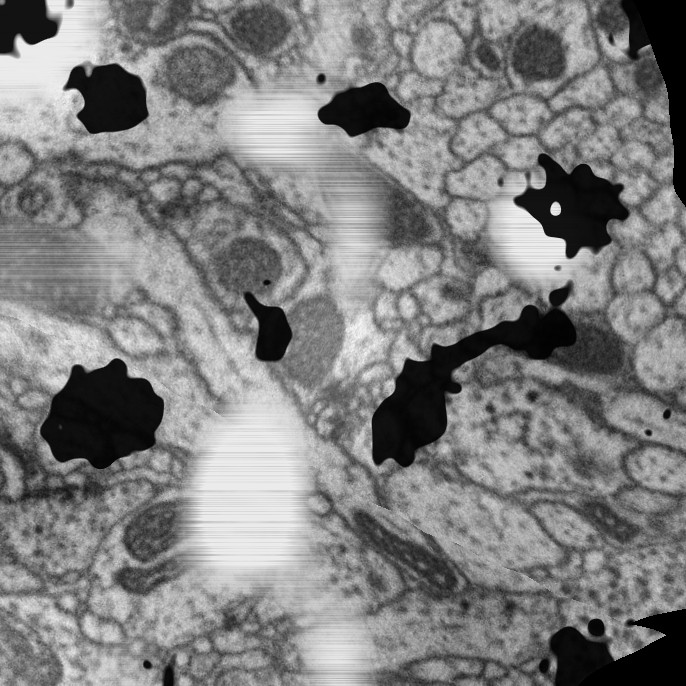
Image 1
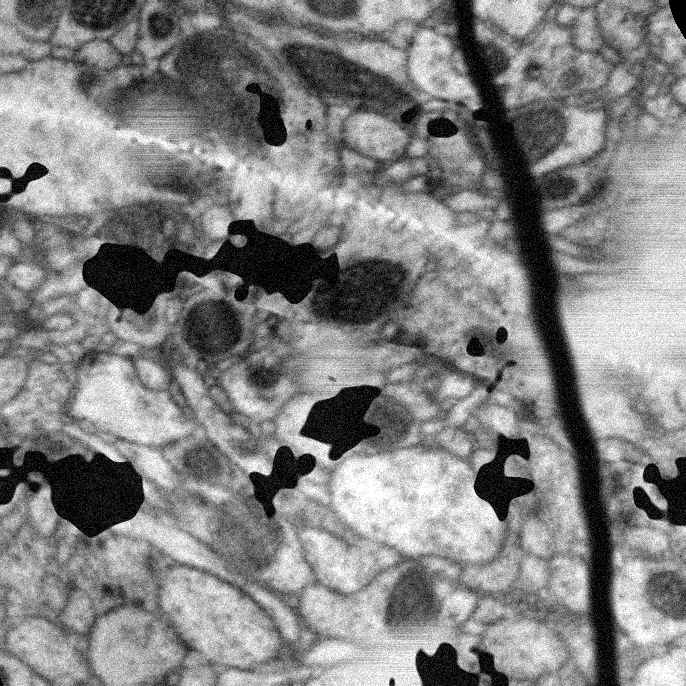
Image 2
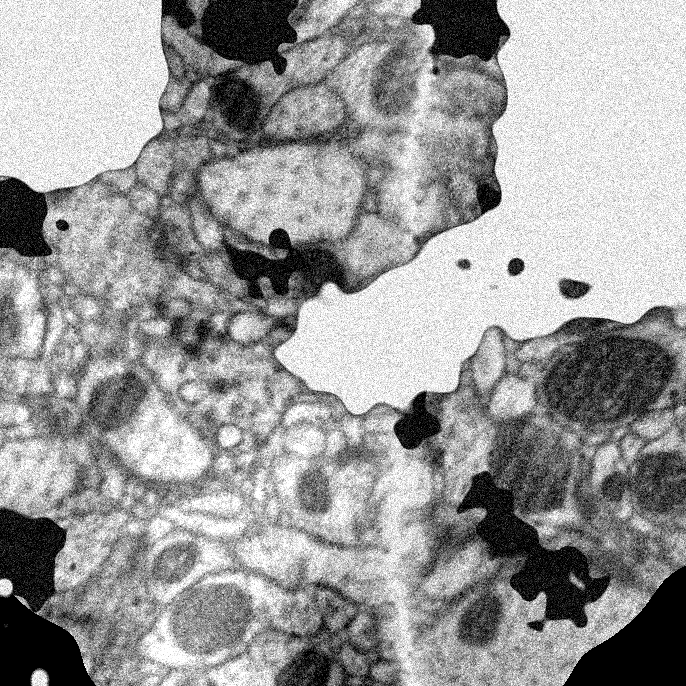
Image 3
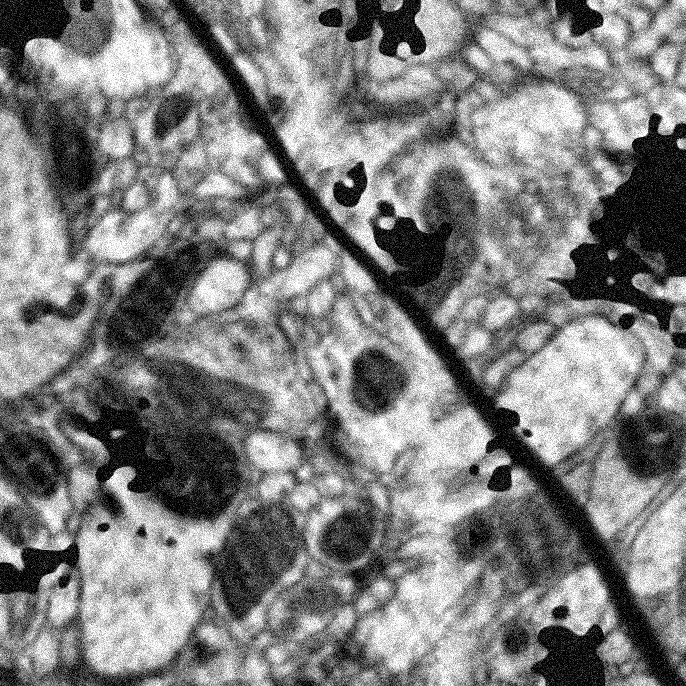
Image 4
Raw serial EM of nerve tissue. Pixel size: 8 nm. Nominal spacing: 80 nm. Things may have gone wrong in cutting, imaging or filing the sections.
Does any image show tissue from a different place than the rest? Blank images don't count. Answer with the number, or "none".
1

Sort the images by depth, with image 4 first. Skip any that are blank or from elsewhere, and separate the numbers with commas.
4, 2, 3

